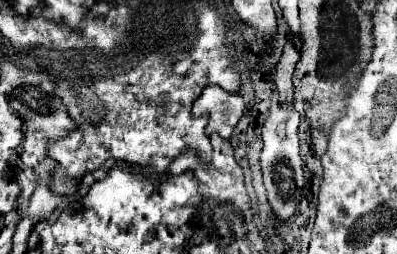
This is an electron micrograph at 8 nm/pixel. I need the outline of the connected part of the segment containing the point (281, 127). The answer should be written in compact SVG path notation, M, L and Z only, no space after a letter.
M277 91L271 99L271 115L263 125L263 151L261 151L261 171L263 171L263 183L267 189L269 205L279 221L289 221L297 215L297 207L301 201L301 191L305 185L303 179L303 163L299 155L299 113L289 107L281 105L277 99Z

